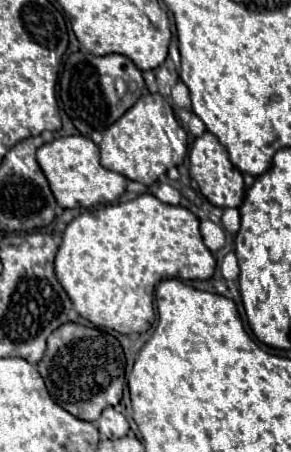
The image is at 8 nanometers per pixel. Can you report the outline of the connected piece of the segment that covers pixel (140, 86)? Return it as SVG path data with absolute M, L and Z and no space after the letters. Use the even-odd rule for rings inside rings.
M82 51L72 53L66 59L64 71L60 75L62 107L66 115L72 119L74 127L86 137L90 137L94 131L104 133L116 119L120 119L138 101L144 89L146 85L140 69L128 57L118 53L110 53L104 57L96 57L92 53L82 53ZM116 79L124 79L128 87L122 99L118 97L118 91L116 91Z

